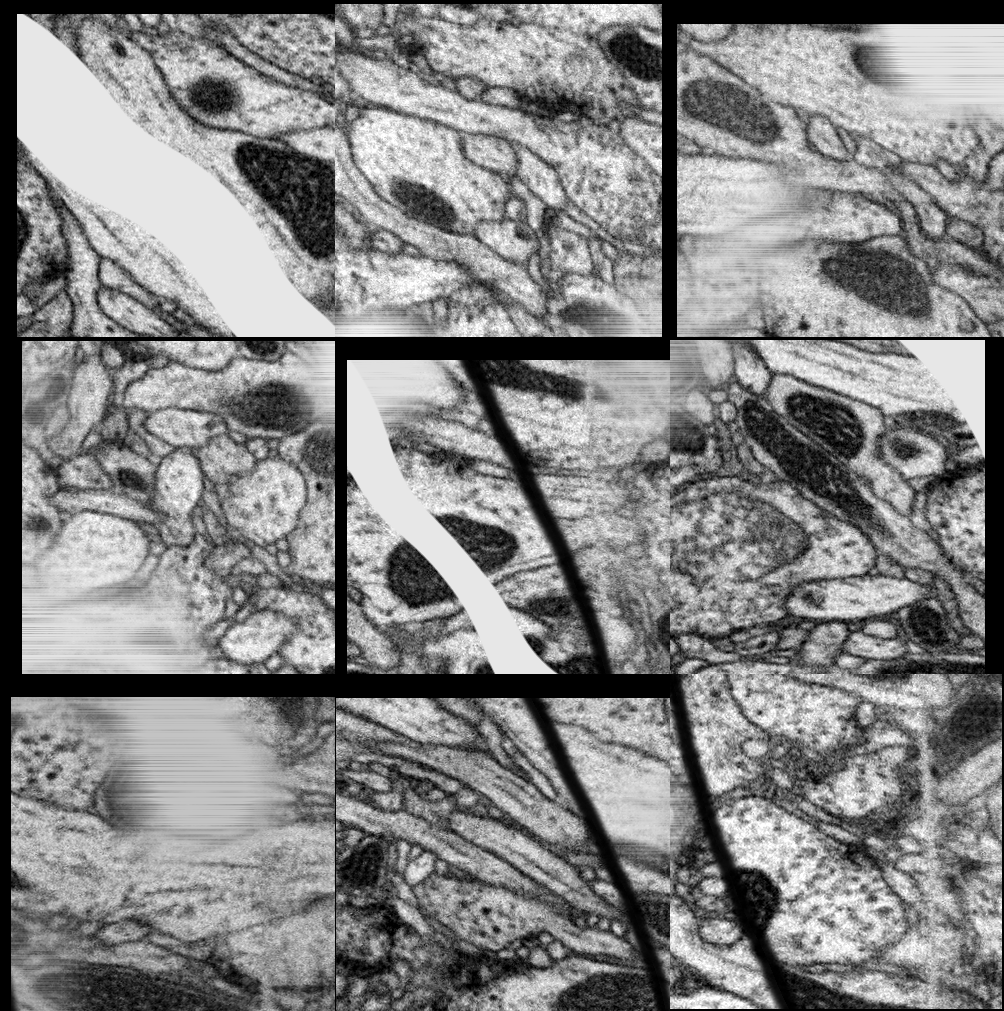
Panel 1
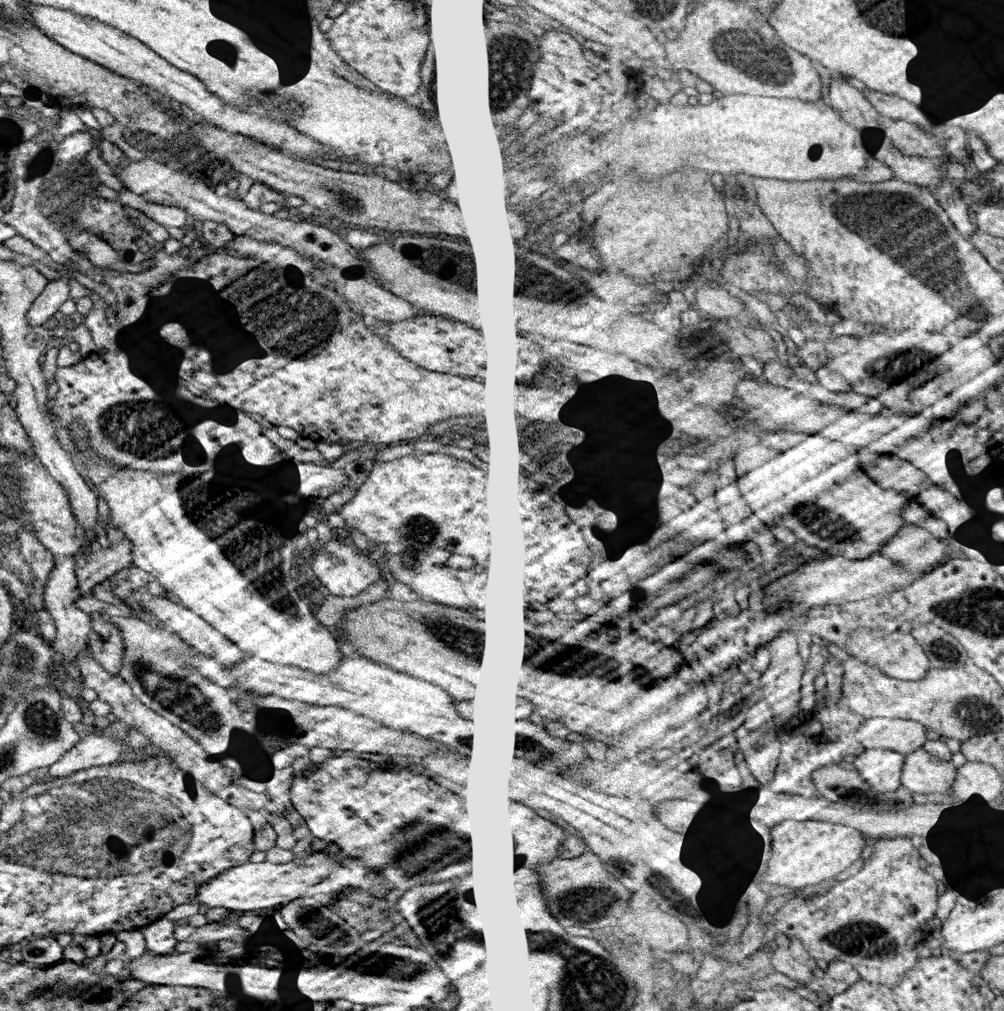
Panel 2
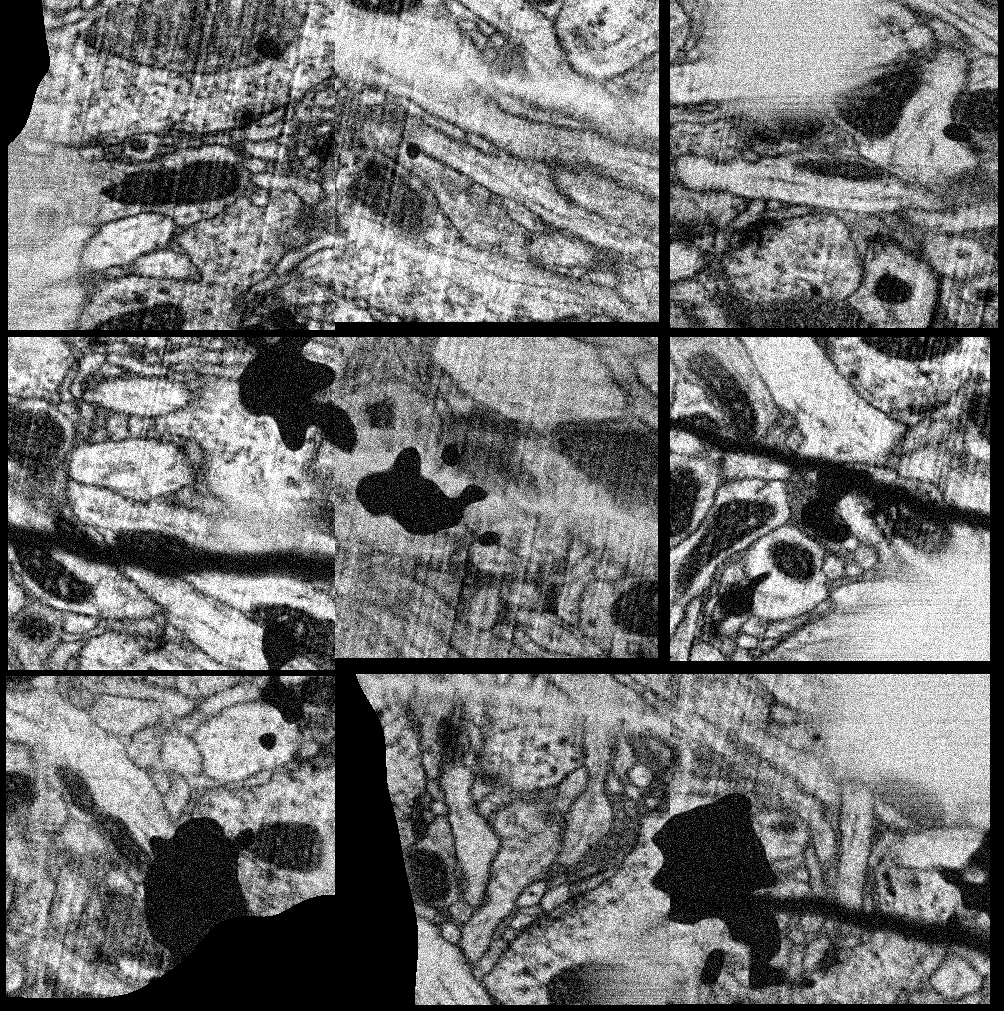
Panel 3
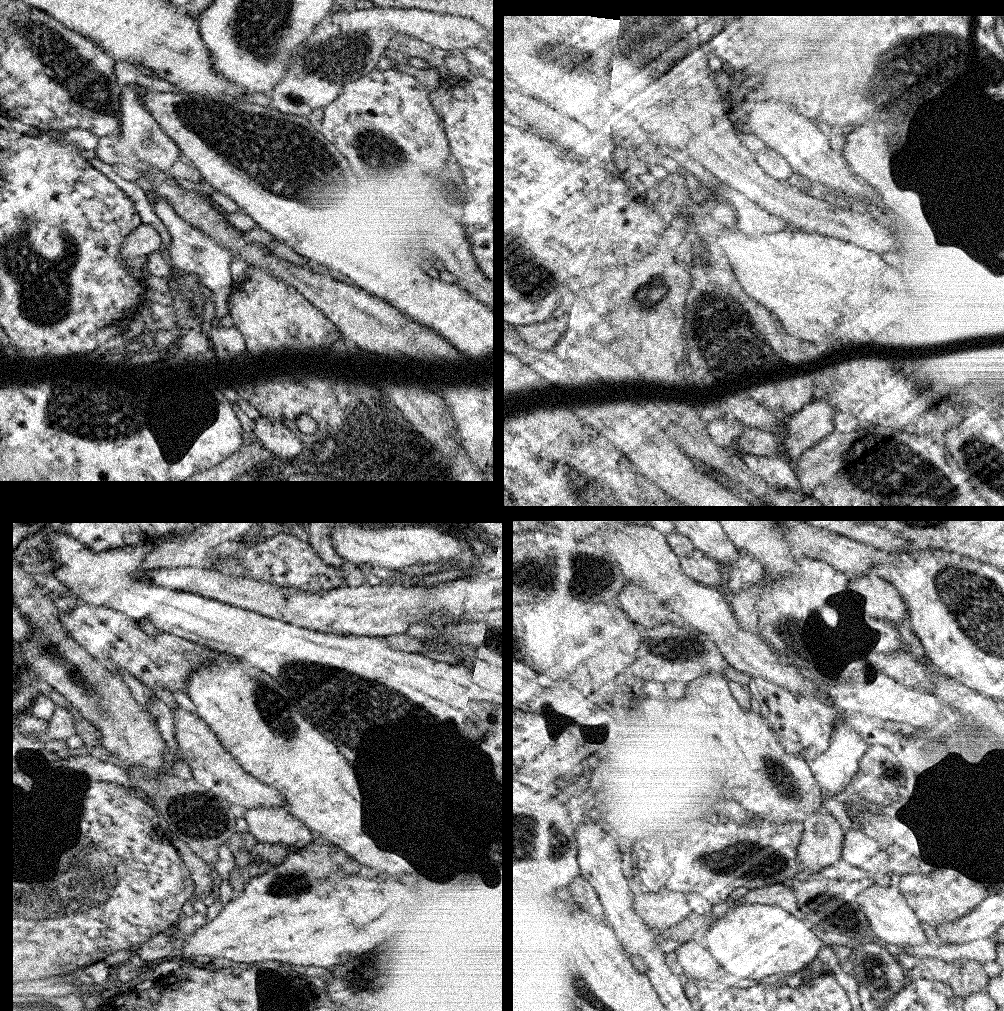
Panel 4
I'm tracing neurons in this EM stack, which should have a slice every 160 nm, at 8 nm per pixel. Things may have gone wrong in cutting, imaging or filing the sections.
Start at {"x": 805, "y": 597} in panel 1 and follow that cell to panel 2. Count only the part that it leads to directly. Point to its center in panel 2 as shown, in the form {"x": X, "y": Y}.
{"x": 249, "y": 888}

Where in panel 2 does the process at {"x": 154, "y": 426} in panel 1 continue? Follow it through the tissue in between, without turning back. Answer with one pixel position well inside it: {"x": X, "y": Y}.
{"x": 897, "y": 733}

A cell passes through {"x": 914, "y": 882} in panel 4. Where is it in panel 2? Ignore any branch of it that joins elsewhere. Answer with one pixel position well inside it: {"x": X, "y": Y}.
{"x": 978, "y": 783}

